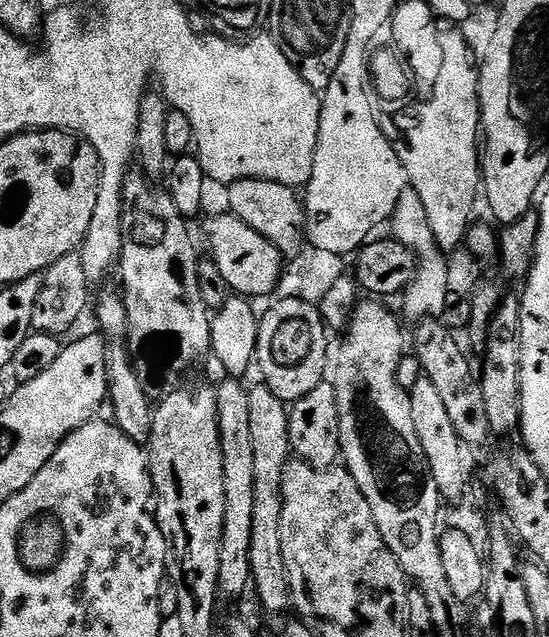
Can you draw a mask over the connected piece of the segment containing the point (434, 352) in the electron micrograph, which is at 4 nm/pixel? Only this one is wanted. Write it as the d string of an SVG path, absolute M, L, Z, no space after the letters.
M434 318L419 321L413 328L410 344L414 346L414 354L422 366L423 375L428 378L445 405L445 409L454 425L454 430L465 447L478 448L485 444L492 431L489 418L486 416L486 402L483 401L482 390L469 360L462 352L459 344L450 336L449 332Z

